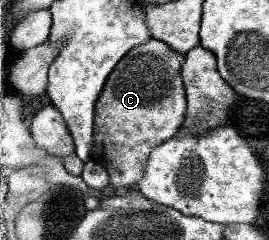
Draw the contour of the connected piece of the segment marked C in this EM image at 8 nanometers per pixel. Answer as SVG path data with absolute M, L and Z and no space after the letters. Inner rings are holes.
M152 38L134 46L106 80L106 90L98 98L98 134L94 136L92 160L106 166L112 186L134 188L150 150L180 130L186 114L186 94L180 78L182 62L184 54Z

